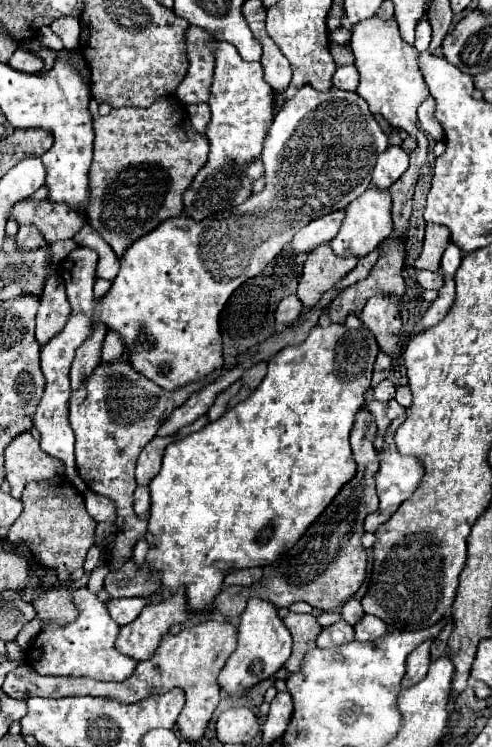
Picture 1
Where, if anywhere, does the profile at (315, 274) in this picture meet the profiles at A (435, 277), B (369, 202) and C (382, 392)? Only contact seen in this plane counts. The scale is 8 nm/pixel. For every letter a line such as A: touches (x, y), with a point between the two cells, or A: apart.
A: apart
B: touches (338, 255)
C: apart

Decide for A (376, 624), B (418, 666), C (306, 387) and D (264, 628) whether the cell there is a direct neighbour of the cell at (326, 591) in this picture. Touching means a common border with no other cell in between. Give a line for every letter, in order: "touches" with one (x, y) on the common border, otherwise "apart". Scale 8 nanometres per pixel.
A: apart
B: apart
C: touches (336, 493)
D: touches (258, 598)

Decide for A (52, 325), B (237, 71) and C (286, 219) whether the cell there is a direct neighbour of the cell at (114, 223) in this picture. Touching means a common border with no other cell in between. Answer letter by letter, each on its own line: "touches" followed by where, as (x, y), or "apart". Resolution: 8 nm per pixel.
A: apart
B: touches (197, 172)
C: touches (148, 231)

